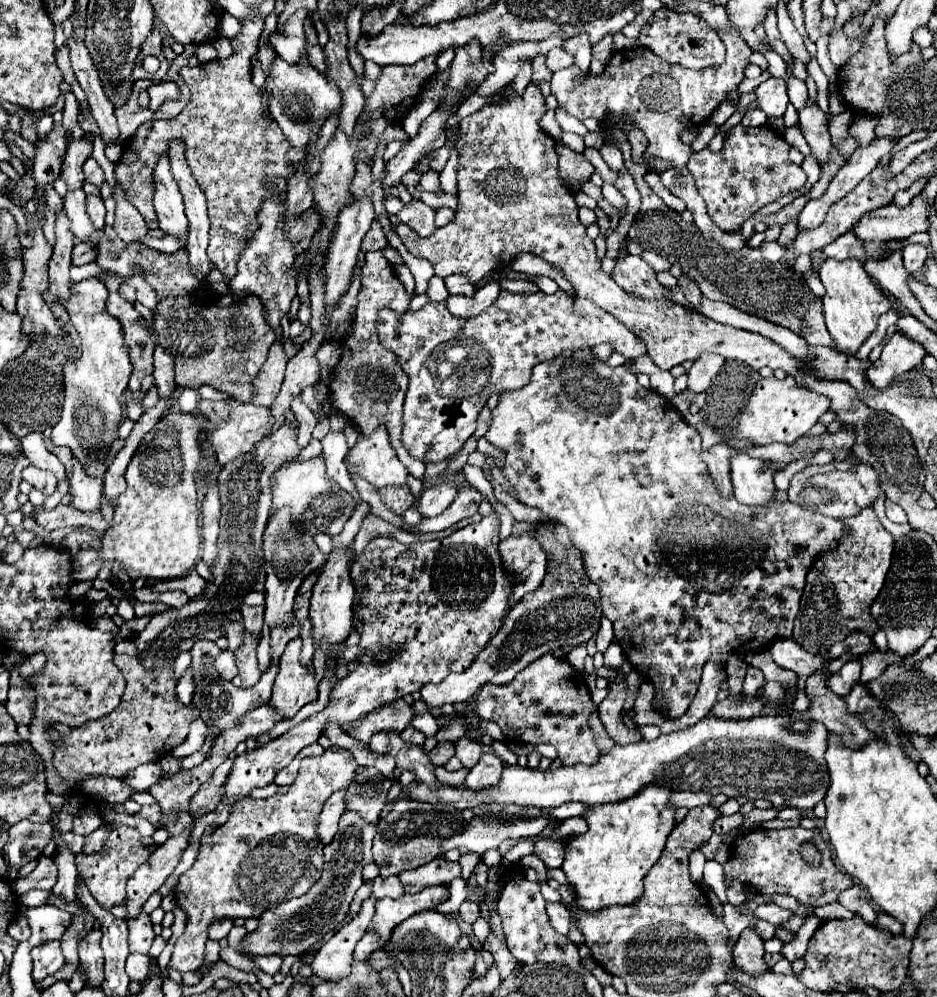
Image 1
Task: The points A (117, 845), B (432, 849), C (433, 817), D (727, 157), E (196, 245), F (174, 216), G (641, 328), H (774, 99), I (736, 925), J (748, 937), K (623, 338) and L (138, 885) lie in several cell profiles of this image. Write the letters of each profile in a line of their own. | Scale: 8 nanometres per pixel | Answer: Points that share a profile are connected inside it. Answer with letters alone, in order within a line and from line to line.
A
B C
D
E
F
G
H
I
J
K
L

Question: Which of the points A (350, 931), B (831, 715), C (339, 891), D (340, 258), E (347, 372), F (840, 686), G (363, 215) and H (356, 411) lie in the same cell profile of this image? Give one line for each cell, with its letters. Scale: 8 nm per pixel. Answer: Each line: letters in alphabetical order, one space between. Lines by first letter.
A
B
C
D G
E H
F

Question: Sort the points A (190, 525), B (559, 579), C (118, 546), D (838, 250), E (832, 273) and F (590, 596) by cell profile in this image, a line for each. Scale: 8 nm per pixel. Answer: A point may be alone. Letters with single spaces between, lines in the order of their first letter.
A C
B F
D
E

